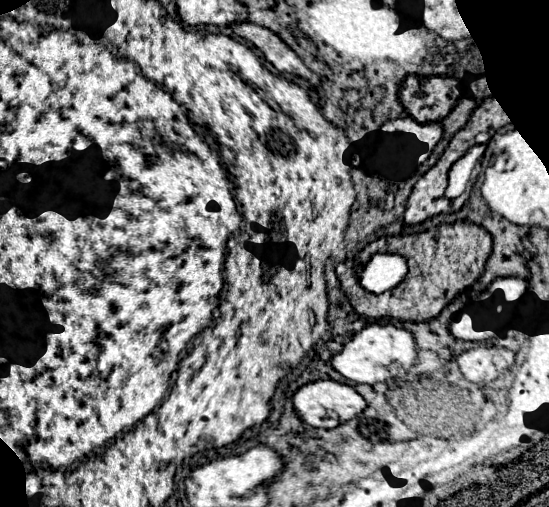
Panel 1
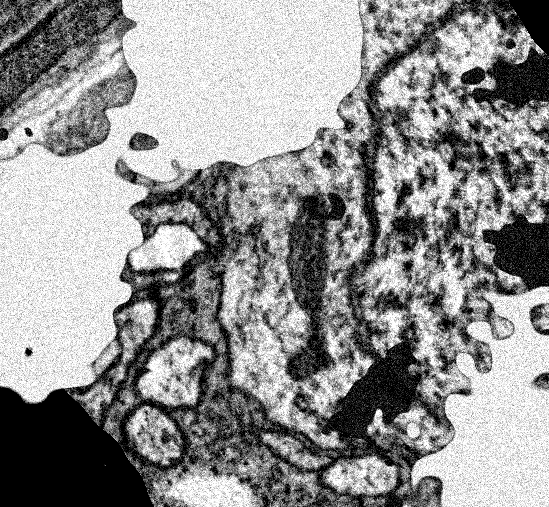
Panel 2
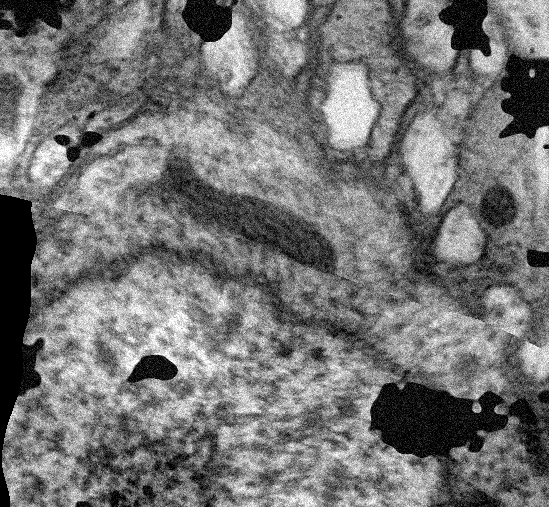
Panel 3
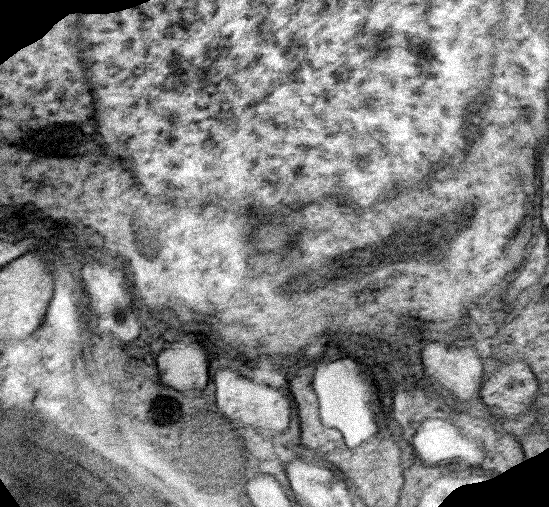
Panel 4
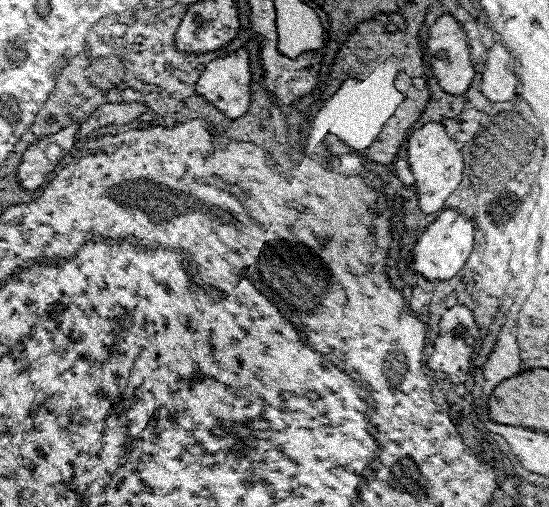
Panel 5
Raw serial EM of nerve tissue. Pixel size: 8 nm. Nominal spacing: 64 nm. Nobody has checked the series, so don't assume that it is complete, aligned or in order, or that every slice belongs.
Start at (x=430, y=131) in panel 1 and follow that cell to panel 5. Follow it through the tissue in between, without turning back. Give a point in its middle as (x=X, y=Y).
(x=226, y=82)

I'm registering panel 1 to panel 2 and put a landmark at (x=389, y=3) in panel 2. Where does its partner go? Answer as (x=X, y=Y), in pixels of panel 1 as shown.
(x=122, y=481)

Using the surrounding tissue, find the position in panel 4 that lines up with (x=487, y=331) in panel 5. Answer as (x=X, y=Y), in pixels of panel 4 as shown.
(x=98, y=330)

